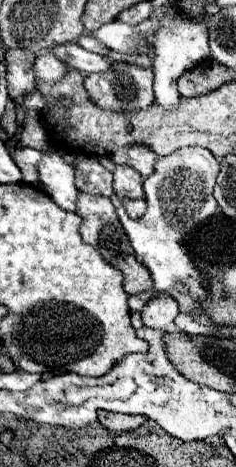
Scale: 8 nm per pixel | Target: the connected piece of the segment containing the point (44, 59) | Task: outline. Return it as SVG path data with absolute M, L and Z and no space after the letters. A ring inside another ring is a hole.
M42 53L34 59L34 75L36 75L36 81L46 81L46 83L58 83L66 73L68 73L68 67L64 61L60 61L56 55L52 53Z

